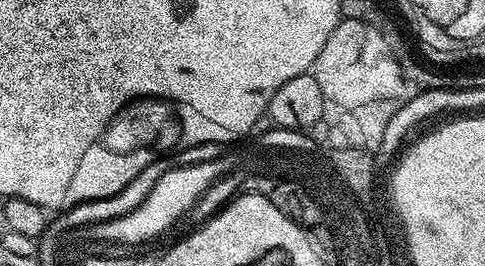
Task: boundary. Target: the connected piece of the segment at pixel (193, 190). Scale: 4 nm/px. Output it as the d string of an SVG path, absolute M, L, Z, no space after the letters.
M224 153L217 160L205 161L201 164L185 165L184 168L170 169L165 173L157 185L150 190L145 201L132 212L113 220L105 220L107 227L103 227L103 243L119 245L122 239L147 239L166 235L171 227L187 210L189 212L196 203L219 179L228 173L234 172L237 161L230 153Z

